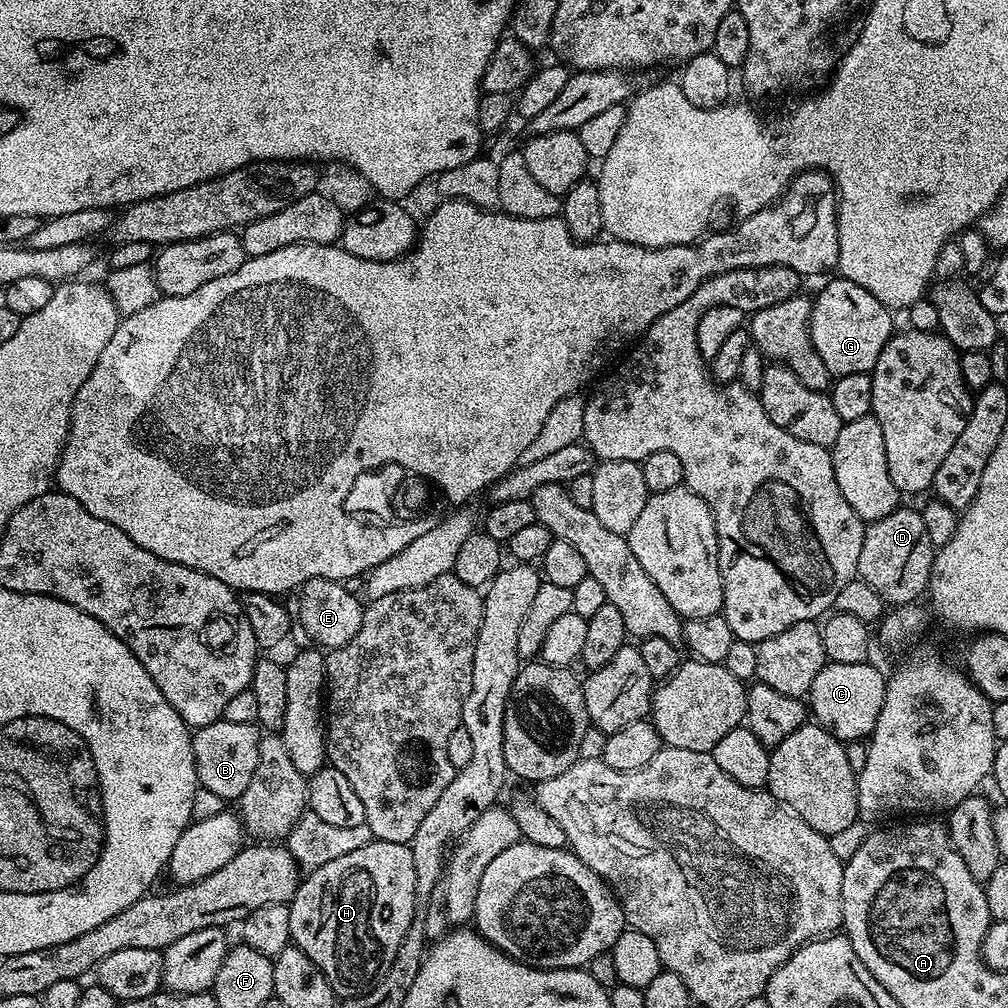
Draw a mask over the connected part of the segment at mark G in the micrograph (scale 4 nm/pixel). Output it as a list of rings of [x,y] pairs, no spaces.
[[[843,278],[835,279],[812,300],[812,313],[808,319],[810,338],[814,342],[814,348],[818,350],[818,356],[822,358],[822,362],[826,362],[826,370],[830,370],[833,378],[846,374],[871,373],[878,362],[878,354],[882,354],[886,342],[894,334],[893,313],[882,302],[878,302],[878,298],[870,294],[870,290],[862,290],[862,286]]]

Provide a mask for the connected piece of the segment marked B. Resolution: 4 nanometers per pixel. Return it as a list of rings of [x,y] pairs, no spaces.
[[[222,718],[192,732],[192,749],[196,763],[196,778],[200,788],[218,794],[225,802],[239,801],[254,778],[254,766],[258,766],[258,746],[262,732],[256,724],[226,722]]]

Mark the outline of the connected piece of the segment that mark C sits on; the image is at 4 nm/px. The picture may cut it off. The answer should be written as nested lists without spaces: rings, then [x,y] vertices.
[[[825,663],[822,670],[810,686],[806,697],[807,707],[814,717],[815,723],[831,732],[837,740],[860,740],[871,737],[874,726],[878,722],[878,714],[882,714],[884,701],[885,673],[880,673],[875,663],[866,664],[833,664]]]

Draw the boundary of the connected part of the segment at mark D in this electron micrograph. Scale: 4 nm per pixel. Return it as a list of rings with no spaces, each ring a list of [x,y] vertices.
[[[907,506],[896,508],[886,518],[871,521],[865,527],[862,538],[862,554],[858,554],[856,575],[865,580],[888,606],[914,604],[928,590],[928,580],[932,577],[934,549],[930,534],[926,534],[923,511]]]

